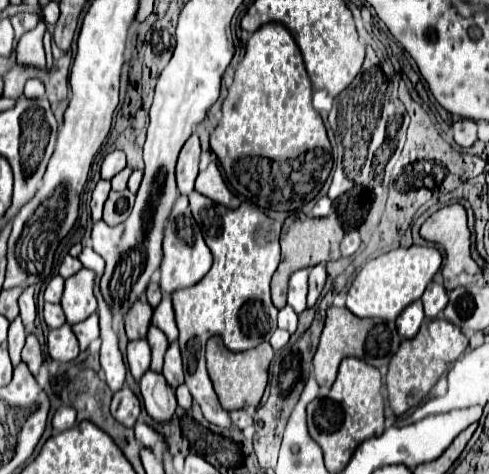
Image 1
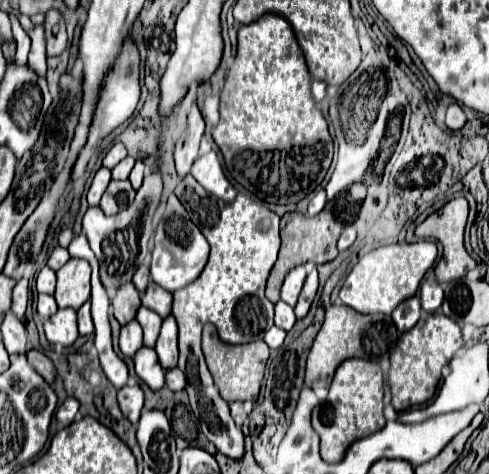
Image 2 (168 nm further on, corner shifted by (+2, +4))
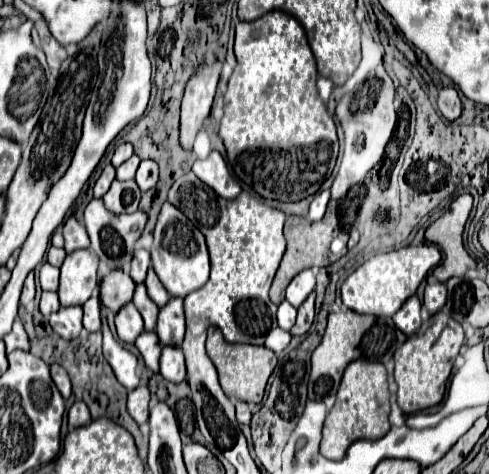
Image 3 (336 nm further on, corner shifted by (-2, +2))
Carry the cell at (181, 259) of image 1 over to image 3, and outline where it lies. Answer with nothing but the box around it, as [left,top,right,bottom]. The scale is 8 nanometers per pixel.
[152,202,210,296]

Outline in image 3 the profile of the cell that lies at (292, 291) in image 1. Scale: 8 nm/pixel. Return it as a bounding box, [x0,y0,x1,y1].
[286,270,316,308]

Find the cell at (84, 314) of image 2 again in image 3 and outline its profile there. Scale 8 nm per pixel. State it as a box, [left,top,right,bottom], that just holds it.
[84,294,100,332]

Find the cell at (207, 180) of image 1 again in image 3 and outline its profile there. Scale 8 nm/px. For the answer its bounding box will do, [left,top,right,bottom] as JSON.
[192,150,242,200]

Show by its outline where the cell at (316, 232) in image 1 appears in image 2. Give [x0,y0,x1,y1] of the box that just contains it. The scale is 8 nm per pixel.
[266,208,342,304]

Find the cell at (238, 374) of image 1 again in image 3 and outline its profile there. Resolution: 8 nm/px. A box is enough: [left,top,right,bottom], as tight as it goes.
[206,326,276,404]

